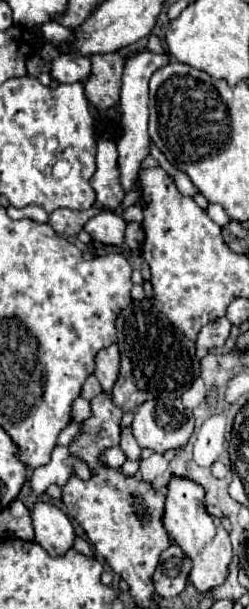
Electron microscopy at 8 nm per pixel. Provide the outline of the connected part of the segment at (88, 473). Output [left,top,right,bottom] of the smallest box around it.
[30,445,94,497]

